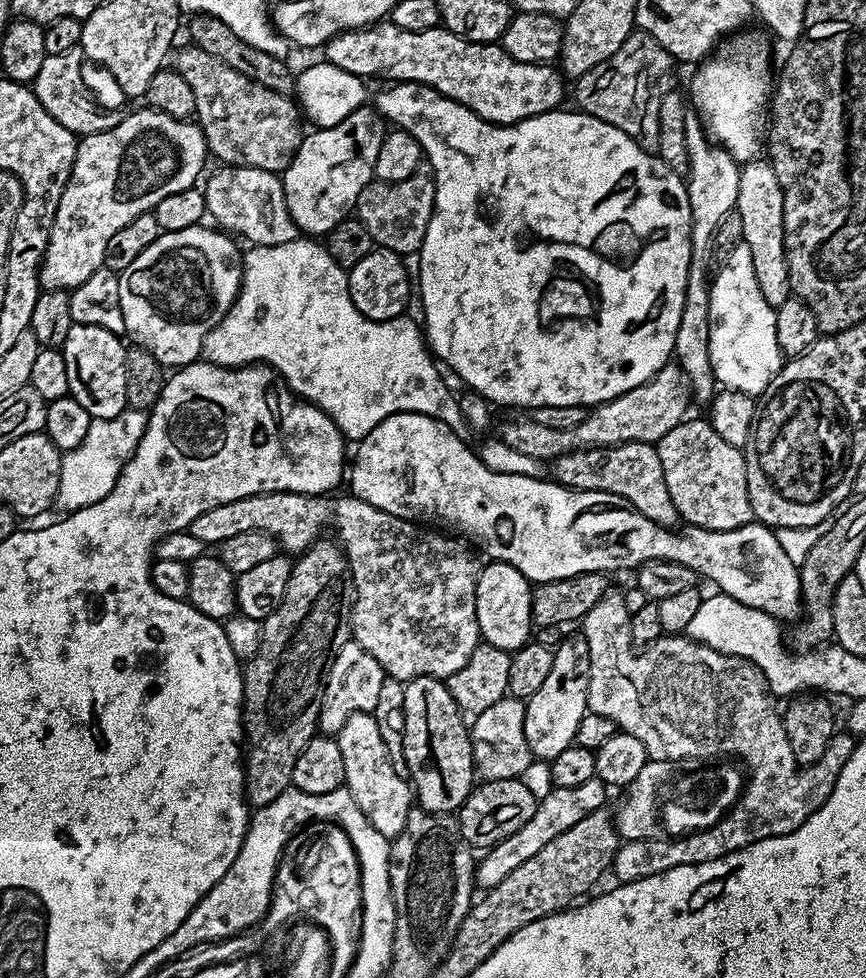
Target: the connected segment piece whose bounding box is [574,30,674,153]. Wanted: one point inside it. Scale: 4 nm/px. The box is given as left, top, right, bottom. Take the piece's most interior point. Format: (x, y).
(626, 90)

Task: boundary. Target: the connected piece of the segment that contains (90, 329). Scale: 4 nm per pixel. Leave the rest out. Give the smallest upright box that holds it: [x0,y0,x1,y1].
[62,324,128,418]

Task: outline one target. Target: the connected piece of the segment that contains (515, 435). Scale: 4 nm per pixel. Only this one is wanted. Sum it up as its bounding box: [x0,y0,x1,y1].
[498,362,693,461]

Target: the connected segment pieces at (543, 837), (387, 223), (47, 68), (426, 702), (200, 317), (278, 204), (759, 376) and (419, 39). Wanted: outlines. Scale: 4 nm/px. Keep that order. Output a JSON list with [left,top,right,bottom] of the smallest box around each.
[[474,779,606,890],[354,170,435,258],[34,48,122,138],[404,676,474,813],[118,224,244,370],[202,166,297,246],[708,242,782,398],[326,22,565,124]]

